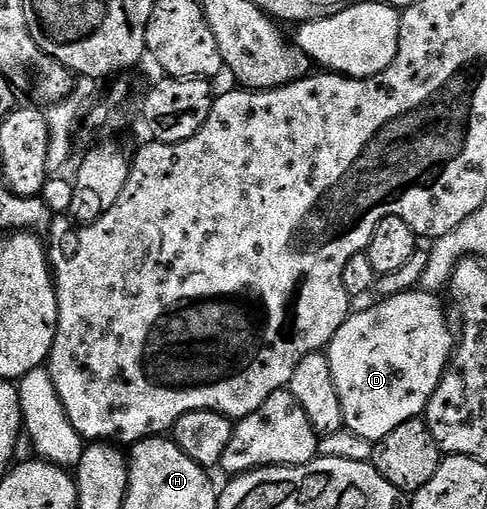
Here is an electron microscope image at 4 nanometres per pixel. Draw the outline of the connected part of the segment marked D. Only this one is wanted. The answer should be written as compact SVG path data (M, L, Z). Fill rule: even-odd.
M423 290L386 296L376 302L380 304L373 308L353 311L347 322L334 334L326 355L334 386L338 390L338 402L342 402L342 418L347 431L362 439L379 442L386 438L386 434L390 434L390 430L398 430L402 422L410 422L425 415L430 398L444 377L454 351L454 328L440 300L437 293Z

